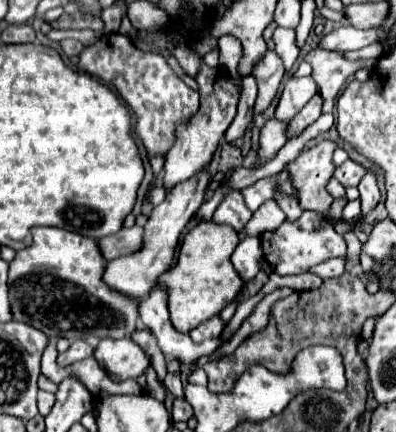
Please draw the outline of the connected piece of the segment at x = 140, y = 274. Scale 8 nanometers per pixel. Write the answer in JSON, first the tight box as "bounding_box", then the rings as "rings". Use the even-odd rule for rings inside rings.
{"bounding_box":[102,171,210,299],"rings":[[[200,171],[200,175],[196,175],[196,179],[188,179],[188,183],[180,183],[180,187],[176,187],[176,191],[166,193],[166,199],[158,207],[154,207],[154,211],[150,213],[150,217],[144,225],[142,247],[130,255],[108,261],[104,275],[102,275],[104,283],[108,287],[116,289],[118,293],[130,295],[134,299],[144,299],[148,295],[148,291],[152,291],[152,287],[156,285],[156,279],[164,271],[168,271],[168,267],[172,265],[180,233],[186,229],[186,225],[190,223],[190,219],[202,205],[208,181],[210,181],[208,171]]]}

